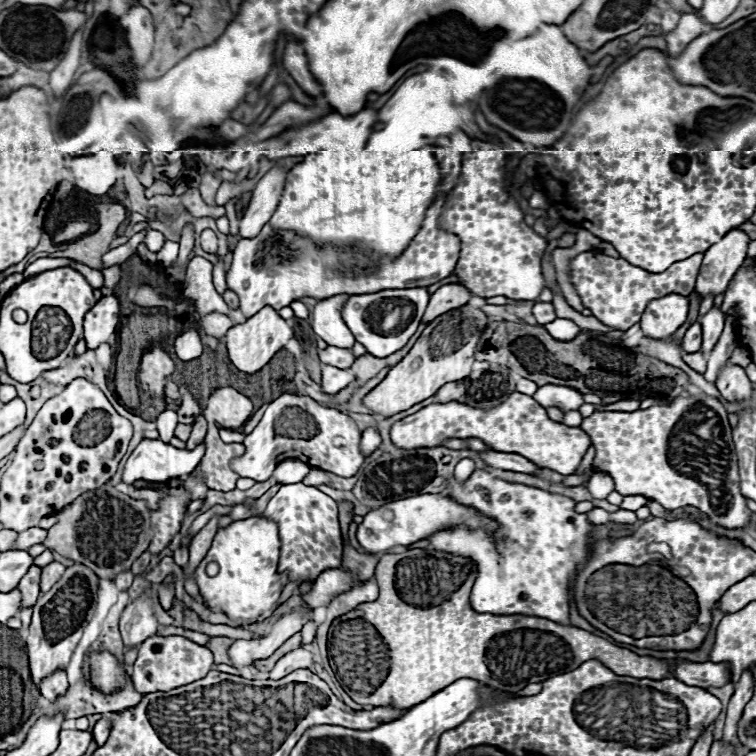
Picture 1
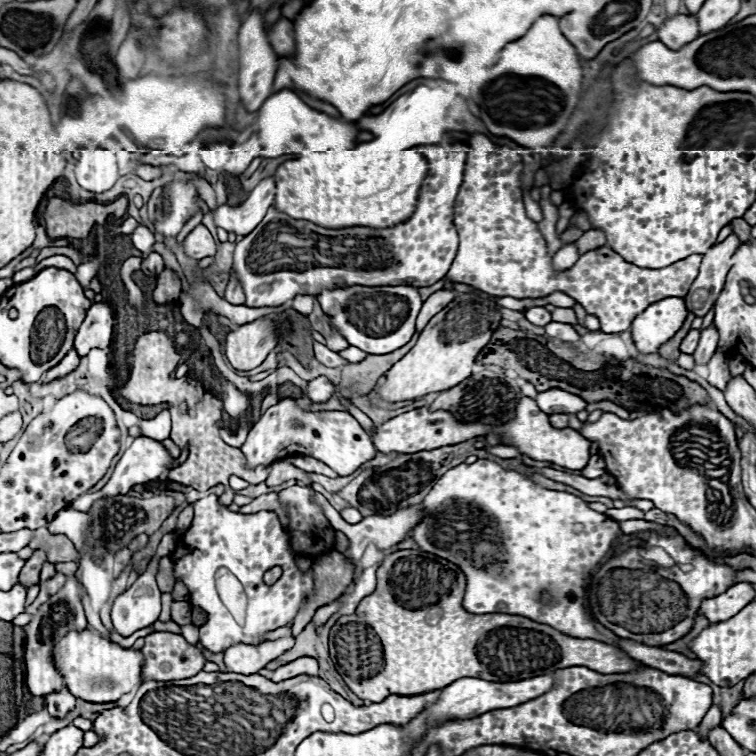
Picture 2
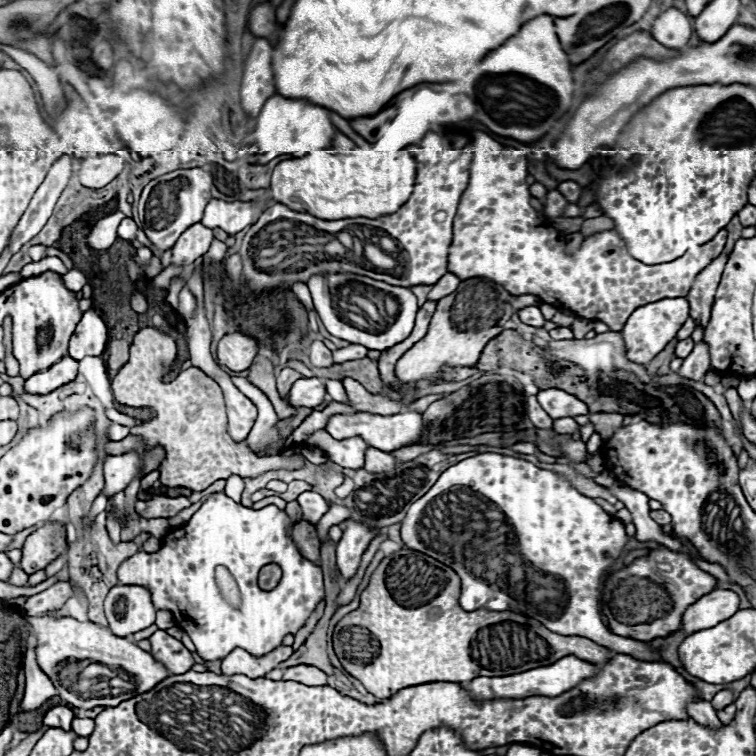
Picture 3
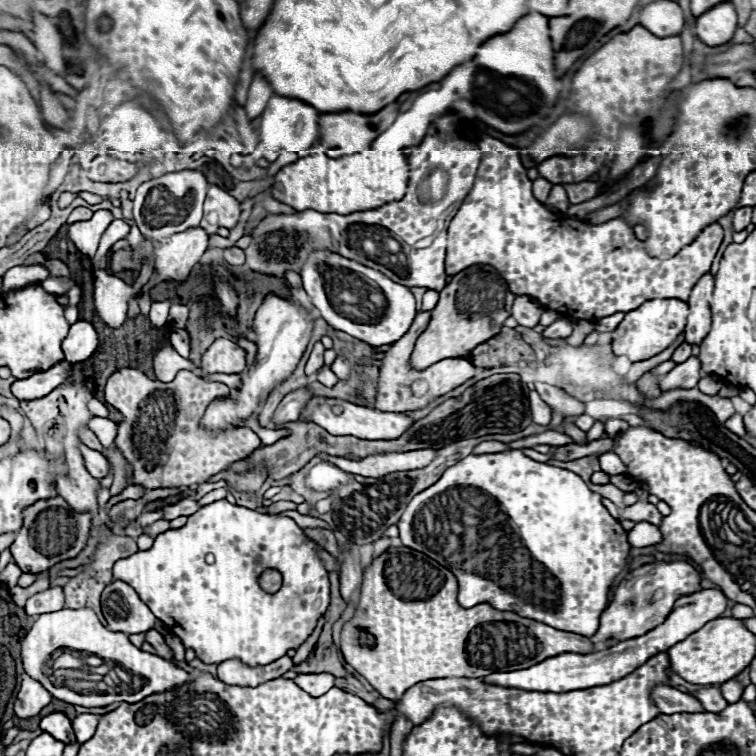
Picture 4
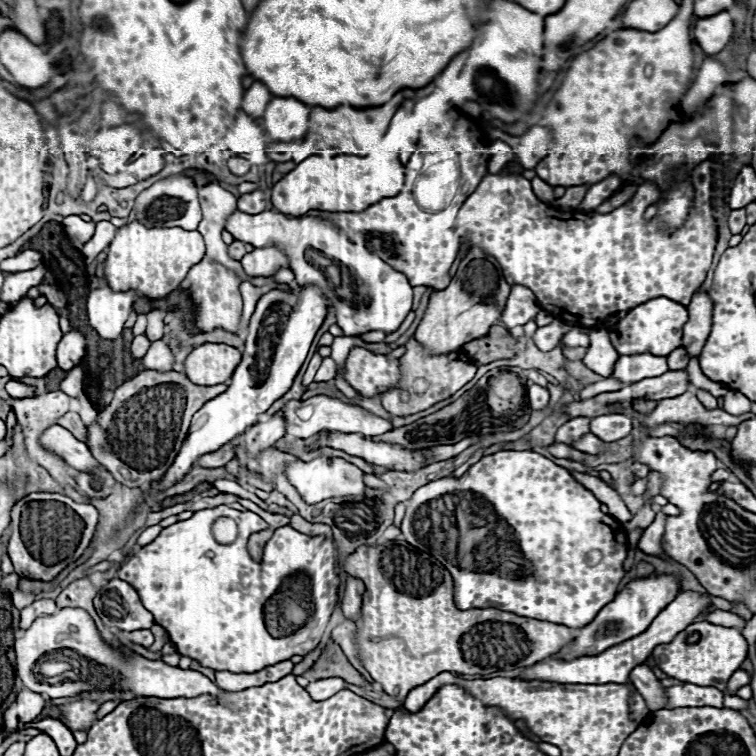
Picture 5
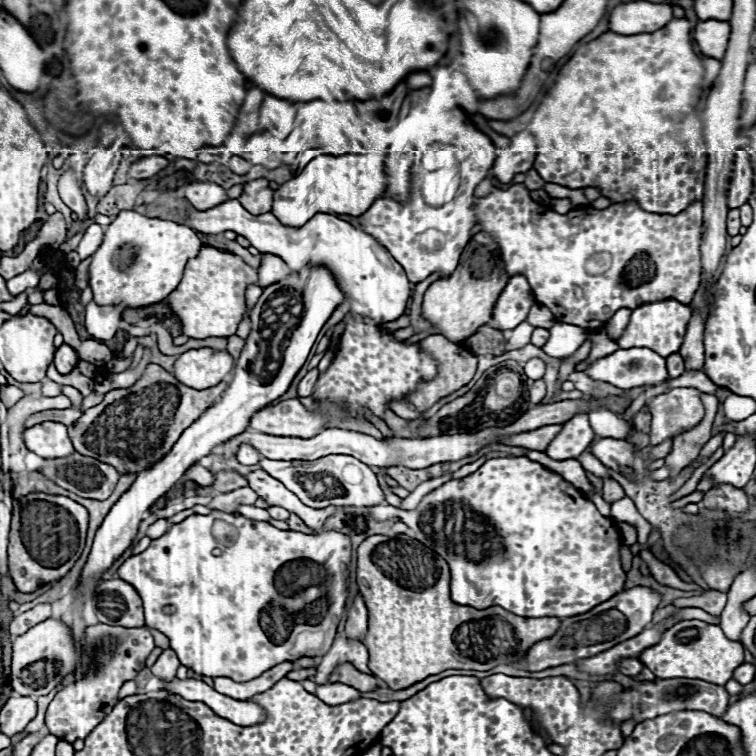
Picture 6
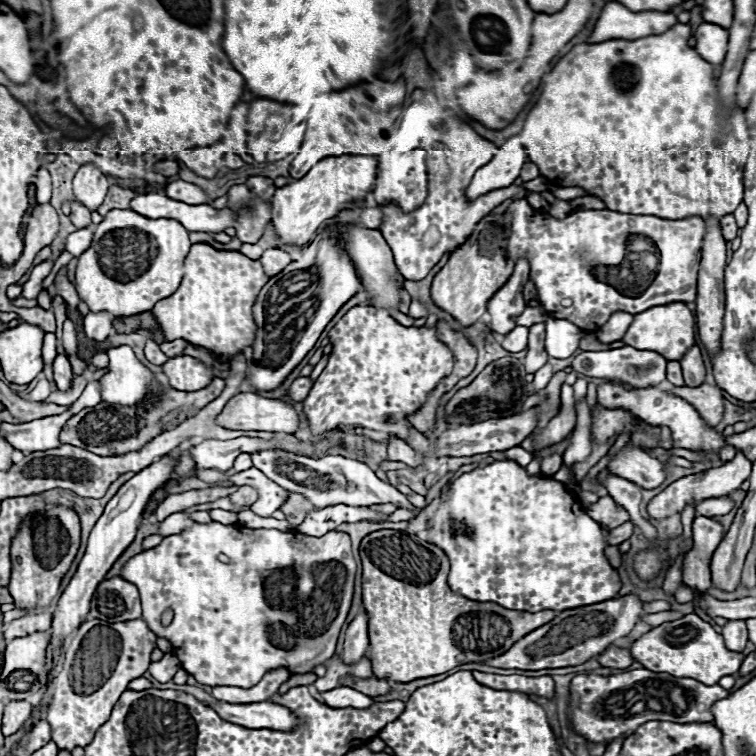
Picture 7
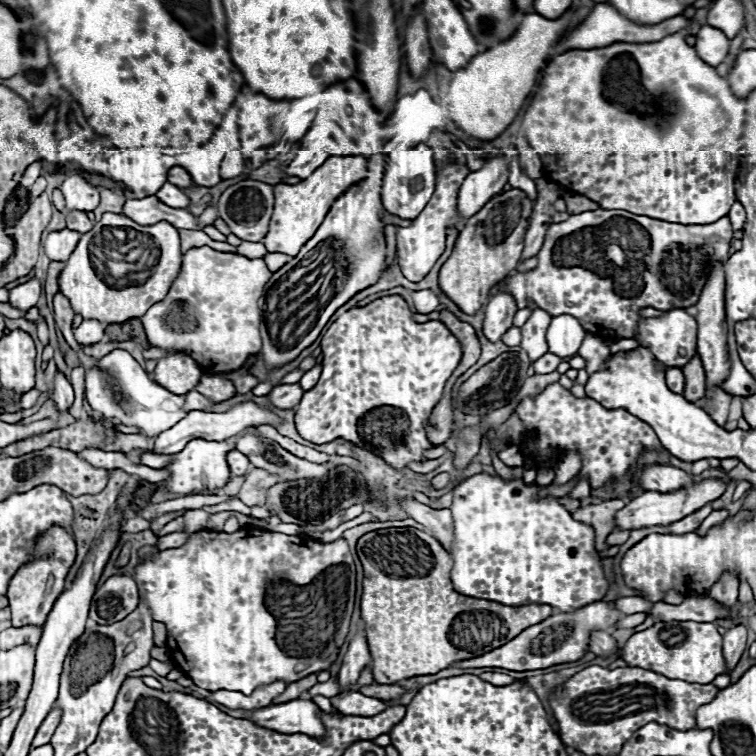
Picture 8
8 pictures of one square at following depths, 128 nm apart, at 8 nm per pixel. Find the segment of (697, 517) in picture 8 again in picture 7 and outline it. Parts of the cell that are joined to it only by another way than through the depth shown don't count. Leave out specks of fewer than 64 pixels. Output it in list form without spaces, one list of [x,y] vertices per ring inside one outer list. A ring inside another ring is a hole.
[[[718,496],[710,500],[702,500],[696,506],[696,516],[724,516],[734,508],[734,500],[730,496]]]

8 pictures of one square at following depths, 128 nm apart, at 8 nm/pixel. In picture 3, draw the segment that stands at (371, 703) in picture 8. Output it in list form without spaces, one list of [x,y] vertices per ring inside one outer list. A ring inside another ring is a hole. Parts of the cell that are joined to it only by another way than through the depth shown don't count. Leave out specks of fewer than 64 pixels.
[[[290,666],[284,670],[284,680],[296,680],[296,682],[304,682],[308,686],[324,686],[326,684],[326,674],[314,666]]]

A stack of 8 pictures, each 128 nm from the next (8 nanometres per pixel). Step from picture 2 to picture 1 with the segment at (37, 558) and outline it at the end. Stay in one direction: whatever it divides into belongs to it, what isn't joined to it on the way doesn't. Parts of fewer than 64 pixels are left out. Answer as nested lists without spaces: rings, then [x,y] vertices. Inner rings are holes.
[[[30,566],[30,570],[26,572],[26,576],[20,580],[18,590],[22,594],[20,610],[32,608],[36,604],[38,594],[40,594],[40,568],[38,566]]]

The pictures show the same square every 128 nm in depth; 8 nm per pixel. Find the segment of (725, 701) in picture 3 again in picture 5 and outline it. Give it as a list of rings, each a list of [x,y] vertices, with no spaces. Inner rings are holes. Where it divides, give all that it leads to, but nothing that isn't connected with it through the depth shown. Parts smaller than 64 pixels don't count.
[[[738,670],[738,672],[734,672],[734,676],[728,680],[728,684],[726,684],[726,690],[728,690],[728,694],[736,694],[742,686],[746,686],[746,684],[750,684],[750,676],[744,672],[744,670]]]

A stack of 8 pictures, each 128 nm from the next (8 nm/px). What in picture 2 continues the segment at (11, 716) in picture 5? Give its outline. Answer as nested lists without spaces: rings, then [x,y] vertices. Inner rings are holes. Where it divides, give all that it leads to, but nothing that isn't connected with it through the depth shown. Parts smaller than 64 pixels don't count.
[[[68,576],[66,584],[54,596],[50,596],[50,600],[36,610],[32,622],[28,626],[24,626],[24,630],[26,630],[26,668],[28,668],[26,684],[34,696],[46,696],[64,686],[62,674],[58,672],[58,668],[54,668],[54,656],[50,656],[50,652],[54,652],[54,644],[62,636],[66,636],[66,632],[72,632],[72,630],[80,632],[82,628],[86,628],[82,592],[84,592],[84,588],[78,582],[78,578]]]

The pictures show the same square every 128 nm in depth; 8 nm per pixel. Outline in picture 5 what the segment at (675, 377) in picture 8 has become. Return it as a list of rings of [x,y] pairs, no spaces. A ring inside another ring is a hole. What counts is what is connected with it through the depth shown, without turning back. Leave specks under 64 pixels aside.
[[[680,346],[680,348],[676,348],[674,352],[670,352],[670,356],[668,356],[668,366],[670,366],[672,370],[680,370],[680,368],[686,368],[686,366],[688,366],[688,360],[690,360],[688,352]]]

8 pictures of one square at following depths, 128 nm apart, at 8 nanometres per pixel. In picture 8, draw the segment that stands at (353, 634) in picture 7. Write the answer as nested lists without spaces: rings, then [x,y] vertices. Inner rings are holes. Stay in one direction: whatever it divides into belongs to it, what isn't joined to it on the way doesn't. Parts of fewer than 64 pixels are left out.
[[[358,628],[354,638],[350,640],[348,652],[344,656],[344,662],[342,662],[342,668],[340,668],[340,674],[338,674],[340,686],[354,684],[368,662],[370,662],[370,652],[368,652],[366,636],[364,636],[364,630]]]

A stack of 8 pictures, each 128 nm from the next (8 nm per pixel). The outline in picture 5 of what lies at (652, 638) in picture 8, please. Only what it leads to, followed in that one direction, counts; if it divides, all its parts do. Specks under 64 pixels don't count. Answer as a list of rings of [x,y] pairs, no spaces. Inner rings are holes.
[[[706,620],[690,624],[686,630],[682,630],[670,644],[660,644],[654,648],[652,658],[656,660],[658,668],[666,672],[670,678],[698,684],[698,686],[716,686],[724,694],[725,708],[741,710],[747,708],[747,702],[736,695],[732,696],[726,691],[728,678],[742,666],[748,654],[748,642],[742,636],[740,630],[710,624]]]

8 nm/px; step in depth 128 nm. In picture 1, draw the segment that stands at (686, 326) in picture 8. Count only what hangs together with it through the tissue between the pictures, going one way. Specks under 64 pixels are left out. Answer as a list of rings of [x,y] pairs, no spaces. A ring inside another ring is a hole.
[[[666,294],[650,300],[640,326],[646,338],[666,338],[674,334],[688,316],[688,298],[682,294]]]

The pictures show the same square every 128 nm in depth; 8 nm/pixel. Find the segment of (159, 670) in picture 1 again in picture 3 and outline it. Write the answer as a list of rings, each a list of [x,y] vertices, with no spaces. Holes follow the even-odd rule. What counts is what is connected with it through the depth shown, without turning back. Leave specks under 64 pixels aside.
[[[156,630],[148,640],[152,644],[150,654],[154,656],[154,660],[164,664],[164,668],[170,674],[188,672],[196,664],[192,658],[192,652],[188,648],[184,648],[184,644],[180,640],[172,638],[164,630]]]

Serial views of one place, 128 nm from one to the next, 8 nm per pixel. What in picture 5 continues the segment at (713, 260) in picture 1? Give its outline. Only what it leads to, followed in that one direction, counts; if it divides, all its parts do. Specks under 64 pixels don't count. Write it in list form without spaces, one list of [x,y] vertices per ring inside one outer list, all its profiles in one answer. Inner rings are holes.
[[[698,290],[688,304],[690,318],[684,324],[682,346],[688,350],[688,356],[698,356],[706,344],[712,328],[712,300],[704,290]]]

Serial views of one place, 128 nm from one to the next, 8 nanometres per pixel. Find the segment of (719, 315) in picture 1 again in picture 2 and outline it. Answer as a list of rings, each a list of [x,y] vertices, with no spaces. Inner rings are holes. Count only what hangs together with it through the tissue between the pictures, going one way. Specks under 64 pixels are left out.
[[[710,324],[708,328],[702,330],[698,348],[696,348],[696,352],[692,354],[694,360],[696,360],[696,364],[706,364],[706,362],[714,356],[716,348],[718,348],[718,330],[714,328],[714,324]]]

